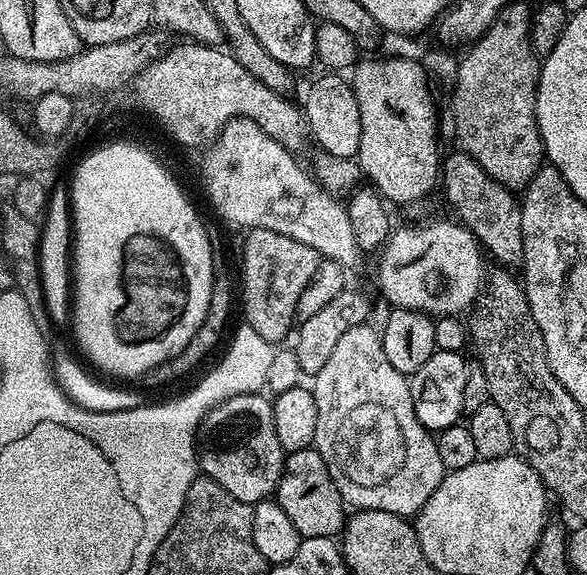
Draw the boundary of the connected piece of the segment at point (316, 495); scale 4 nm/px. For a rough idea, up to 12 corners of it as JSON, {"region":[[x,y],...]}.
{"region":[[316,448],[288,453],[275,493],[303,538],[342,535],[347,505]]}

